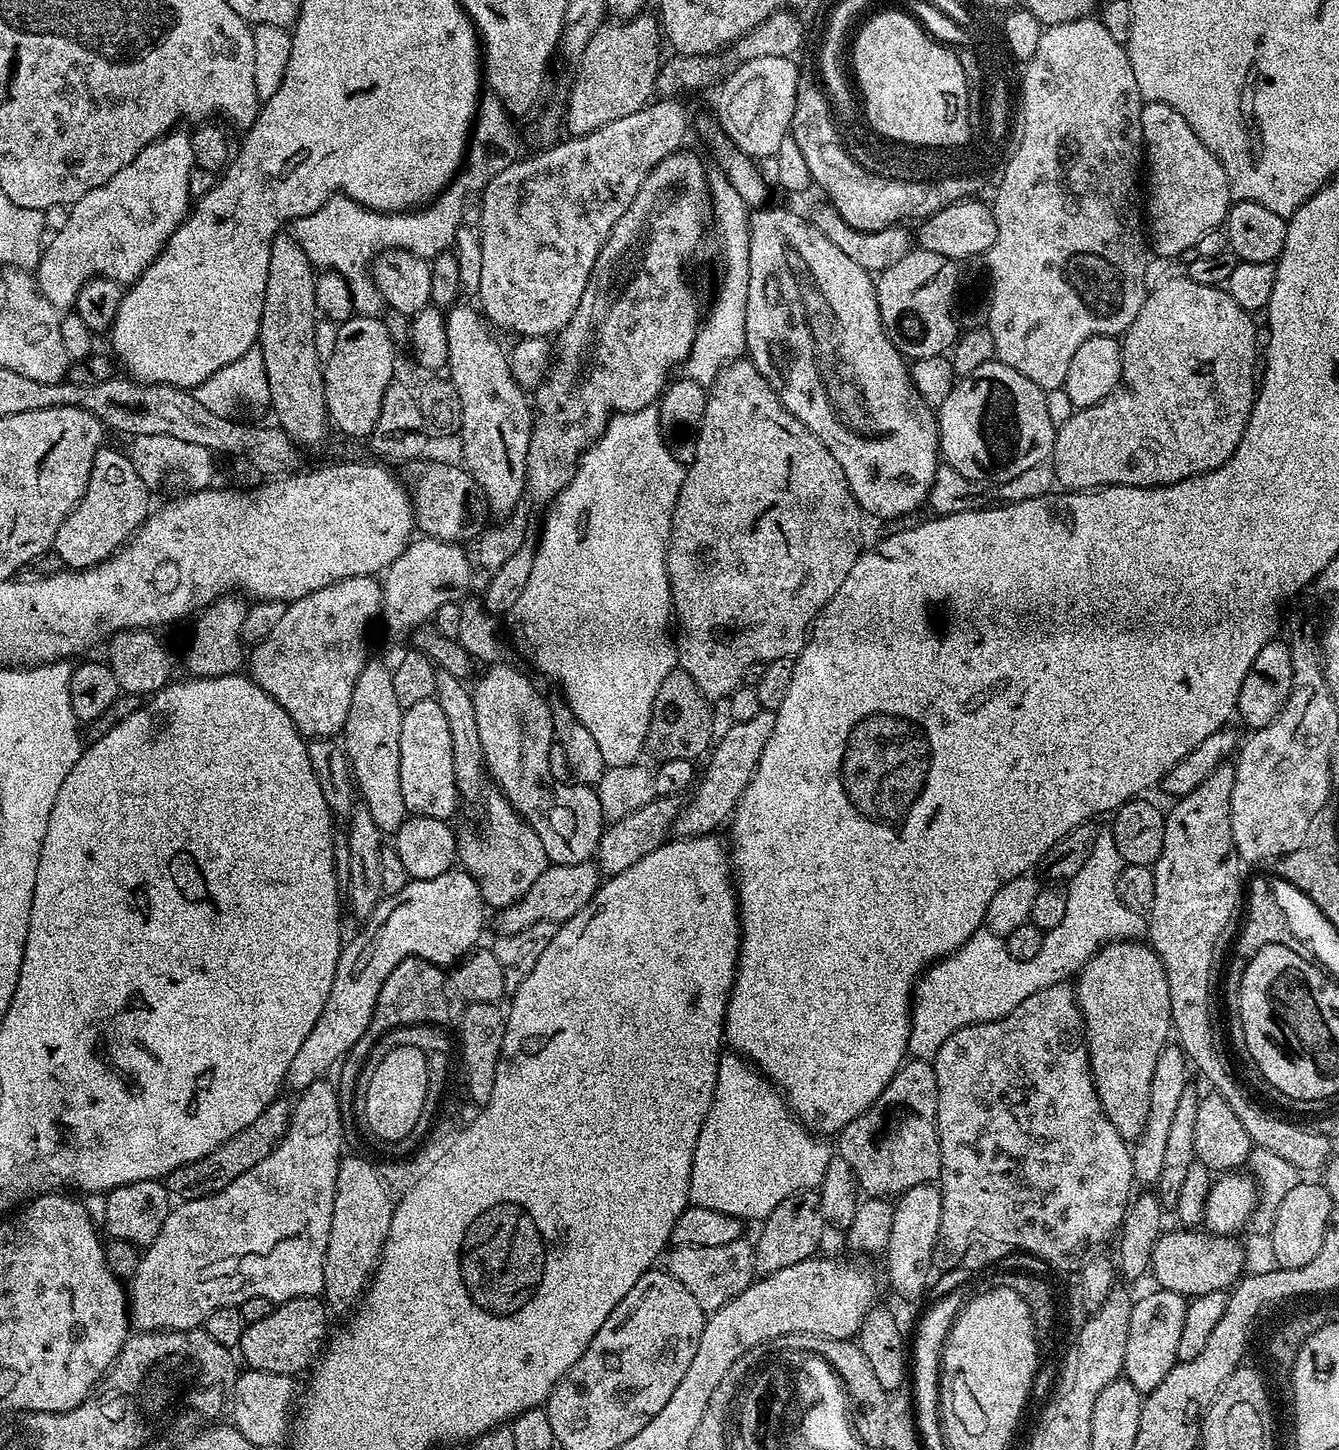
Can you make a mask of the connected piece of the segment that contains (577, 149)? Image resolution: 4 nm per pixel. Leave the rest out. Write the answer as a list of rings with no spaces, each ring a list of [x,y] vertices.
[[[660,98],[655,102],[649,102],[642,110],[634,110],[634,114],[626,114],[626,118],[618,118],[618,122],[610,122],[598,130],[594,130],[585,136],[572,136],[568,140],[561,139],[559,142],[545,147],[537,156],[525,155],[514,161],[506,170],[494,174],[490,182],[484,188],[480,200],[480,304],[483,315],[489,325],[497,329],[505,328],[508,332],[517,332],[520,338],[538,336],[541,338],[555,337],[574,318],[574,310],[578,310],[578,302],[582,302],[582,290],[586,290],[586,282],[592,277],[594,262],[602,250],[602,246],[610,238],[618,218],[626,214],[630,202],[634,202],[634,194],[638,194],[638,186],[646,182],[646,174],[662,162],[671,152],[681,151],[684,135],[690,132],[690,116],[679,104],[676,98]]]

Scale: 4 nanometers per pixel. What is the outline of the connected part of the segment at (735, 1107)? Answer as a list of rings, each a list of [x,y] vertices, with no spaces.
[[[739,1054],[721,1055],[714,1098],[694,1150],[688,1187],[688,1199],[692,1204],[706,1206],[706,1210],[722,1210],[722,1214],[730,1214],[741,1222],[760,1222],[778,1202],[790,1198],[790,1194],[819,1189],[833,1159],[829,1141],[805,1128],[789,1108],[783,1091],[755,1064]]]

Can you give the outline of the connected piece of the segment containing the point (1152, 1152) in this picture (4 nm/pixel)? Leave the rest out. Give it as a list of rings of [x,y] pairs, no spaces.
[[[1166,1046],[1162,1054],[1158,1054],[1158,1066],[1154,1066],[1154,1082],[1150,1082],[1150,1118],[1146,1118],[1144,1135],[1132,1148],[1132,1178],[1137,1185],[1155,1185],[1158,1174],[1162,1174],[1162,1161],[1170,1126],[1178,1110],[1182,1090],[1190,1086],[1188,1072],[1190,1073],[1188,1057],[1179,1046]]]

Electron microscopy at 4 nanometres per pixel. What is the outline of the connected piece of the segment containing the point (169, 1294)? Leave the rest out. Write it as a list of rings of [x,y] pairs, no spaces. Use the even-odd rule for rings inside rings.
[[[325,1078],[314,1082],[305,1092],[299,1093],[292,1104],[292,1120],[288,1123],[286,1134],[278,1142],[278,1146],[254,1170],[246,1170],[242,1178],[234,1178],[230,1186],[218,1190],[218,1194],[203,1196],[197,1200],[186,1200],[169,1211],[166,1222],[162,1222],[162,1230],[158,1230],[158,1238],[143,1249],[138,1266],[138,1274],[130,1281],[130,1324],[141,1332],[181,1332],[203,1325],[207,1316],[218,1306],[239,1306],[246,1298],[270,1298],[273,1302],[283,1302],[302,1298],[303,1296],[320,1296],[324,1291],[324,1263],[326,1262],[326,1246],[330,1242],[330,1218],[334,1214],[334,1194],[338,1182],[338,1170],[342,1159],[340,1147],[344,1144],[346,1126],[340,1117],[340,1094],[335,1083]]]

